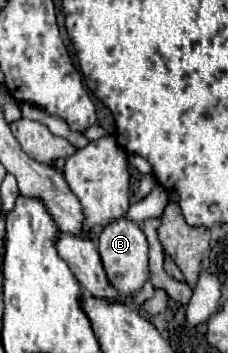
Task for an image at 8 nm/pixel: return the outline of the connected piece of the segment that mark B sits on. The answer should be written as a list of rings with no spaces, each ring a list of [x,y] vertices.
[[[118,218],[104,226],[98,234],[97,248],[100,250],[100,258],[108,276],[108,282],[122,294],[134,294],[138,292],[144,282],[148,280],[148,242],[142,232],[142,228],[128,220],[128,218]]]

